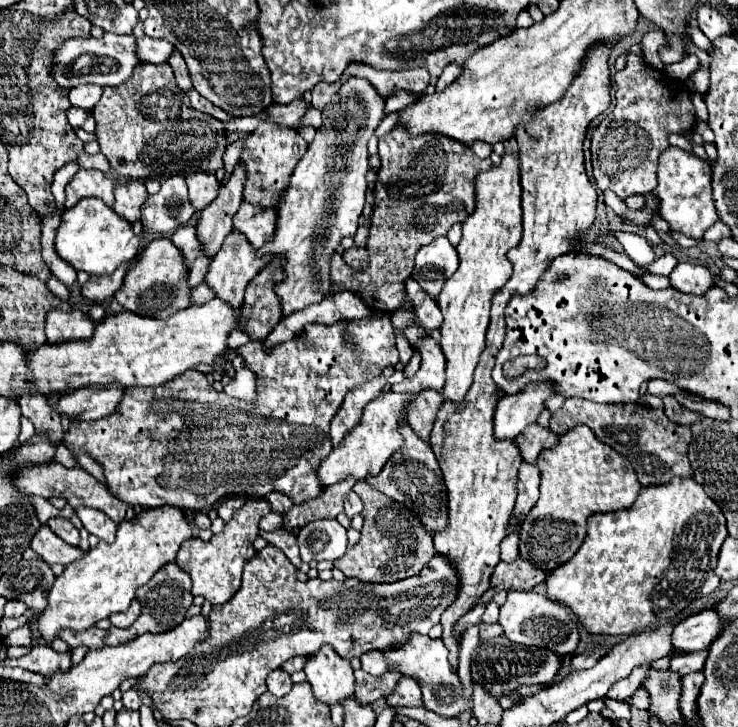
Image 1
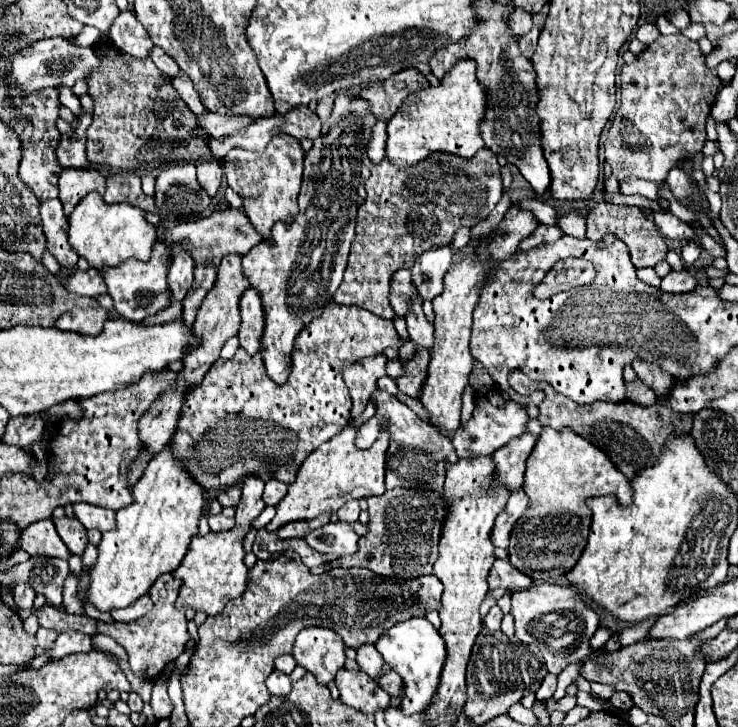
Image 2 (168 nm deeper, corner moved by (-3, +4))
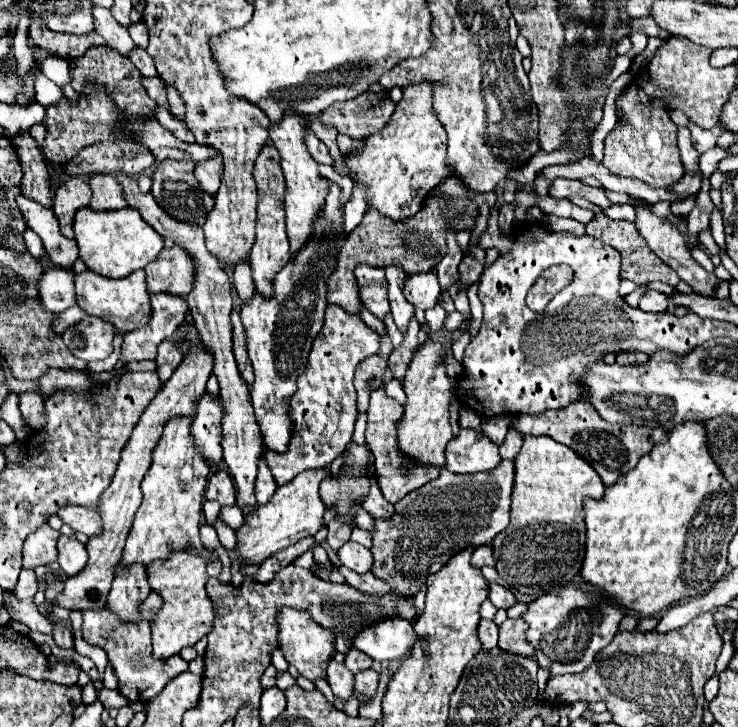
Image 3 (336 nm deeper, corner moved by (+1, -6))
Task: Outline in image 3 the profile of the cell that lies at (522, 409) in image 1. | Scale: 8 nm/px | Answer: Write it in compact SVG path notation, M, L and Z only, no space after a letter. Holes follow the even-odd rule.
M461 430L461 434L445 446L445 458L445 468L455 474L489 472L501 462L497 444L475 430Z

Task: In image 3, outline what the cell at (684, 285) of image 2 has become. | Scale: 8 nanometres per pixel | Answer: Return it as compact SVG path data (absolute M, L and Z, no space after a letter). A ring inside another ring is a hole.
M647 290L643 296L641 296L641 302L639 302L639 308L643 312L665 312L669 308L669 296L661 294L661 292L651 292Z

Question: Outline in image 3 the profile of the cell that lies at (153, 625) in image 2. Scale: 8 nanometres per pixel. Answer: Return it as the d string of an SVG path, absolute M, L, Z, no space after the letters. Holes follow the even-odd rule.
M151 592L141 602L141 620L137 620L133 624L125 624L125 620L117 620L117 616L113 616L111 612L105 612L105 614L99 614L99 618L97 618L97 622L101 622L101 624L97 624L97 626L87 624L85 628L81 628L85 642L99 646L107 652L107 658L113 664L115 676L119 680L119 692L131 702L147 702L147 700L155 698L167 686L167 682L173 680L173 676L187 672L187 662L181 656L171 656L167 660L153 660L149 620L157 614L159 608L161 608L161 596Z

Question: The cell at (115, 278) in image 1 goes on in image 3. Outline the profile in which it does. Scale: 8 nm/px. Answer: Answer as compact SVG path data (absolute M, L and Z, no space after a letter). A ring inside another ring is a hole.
M47 268L39 280L41 304L47 312L63 312L75 306L77 296L73 288L73 272L65 268Z

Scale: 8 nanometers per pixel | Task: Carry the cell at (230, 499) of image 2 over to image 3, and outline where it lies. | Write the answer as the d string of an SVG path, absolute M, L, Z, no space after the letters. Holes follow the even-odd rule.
M219 470L219 472L215 472L211 476L209 486L207 486L207 492L205 492L207 500L215 500L221 506L233 506L235 504L235 494L237 494L237 490L233 486L233 480L223 470Z

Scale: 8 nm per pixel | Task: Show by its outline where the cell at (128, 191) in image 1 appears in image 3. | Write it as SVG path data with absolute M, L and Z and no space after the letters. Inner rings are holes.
M97 174L89 180L91 186L91 202L89 208L93 210L119 210L125 208L127 202L123 198L121 184L111 174Z

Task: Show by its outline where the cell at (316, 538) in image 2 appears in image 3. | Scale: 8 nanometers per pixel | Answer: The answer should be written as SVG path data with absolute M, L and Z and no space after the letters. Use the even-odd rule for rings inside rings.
M347 542L345 546L341 546L341 550L337 552L337 556L339 556L339 560L347 566L347 568L351 568L353 572L357 572L357 574L367 574L367 572L371 572L371 566L373 566L373 556L371 556L371 552L365 548L365 546L361 546L361 544L357 544L357 542Z

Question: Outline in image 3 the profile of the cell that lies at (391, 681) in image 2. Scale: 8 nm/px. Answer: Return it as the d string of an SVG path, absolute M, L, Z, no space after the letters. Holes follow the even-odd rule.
M365 670L365 672L359 672L355 674L355 688L361 692L361 694L367 694L367 696L375 696L377 692L377 684L379 684L379 674L375 670Z

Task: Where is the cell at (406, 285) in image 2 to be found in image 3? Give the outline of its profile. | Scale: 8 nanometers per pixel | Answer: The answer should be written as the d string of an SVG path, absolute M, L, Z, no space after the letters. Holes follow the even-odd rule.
M361 264L355 268L355 280L359 284L361 304L379 320L389 314L389 300L387 300L387 282L383 268L373 268Z

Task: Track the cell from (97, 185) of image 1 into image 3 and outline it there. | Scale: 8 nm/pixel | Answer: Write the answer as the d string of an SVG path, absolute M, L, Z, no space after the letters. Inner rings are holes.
M69 178L59 186L53 198L53 214L59 220L61 234L75 238L73 234L73 216L79 208L87 206L91 200L91 188L83 178Z

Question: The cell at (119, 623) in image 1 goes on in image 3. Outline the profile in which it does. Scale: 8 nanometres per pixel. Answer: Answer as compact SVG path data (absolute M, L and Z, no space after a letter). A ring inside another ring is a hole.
M117 564L117 576L113 580L106 608L123 620L137 620L139 604L149 592L145 566L133 564L133 568L121 568Z

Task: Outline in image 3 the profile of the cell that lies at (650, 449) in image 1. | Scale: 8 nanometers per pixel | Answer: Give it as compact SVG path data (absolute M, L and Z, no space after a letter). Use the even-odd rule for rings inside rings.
M577 400L561 410L545 410L541 414L513 416L511 428L515 428L521 434L533 434L533 436L545 434L545 436L551 436L553 440L569 446L595 468L595 472L601 476L605 486L611 486L621 474L635 468L639 458L645 456L653 448L655 442L667 440L667 434L661 428L649 430L649 428L639 428L639 426L609 424L585 400Z

